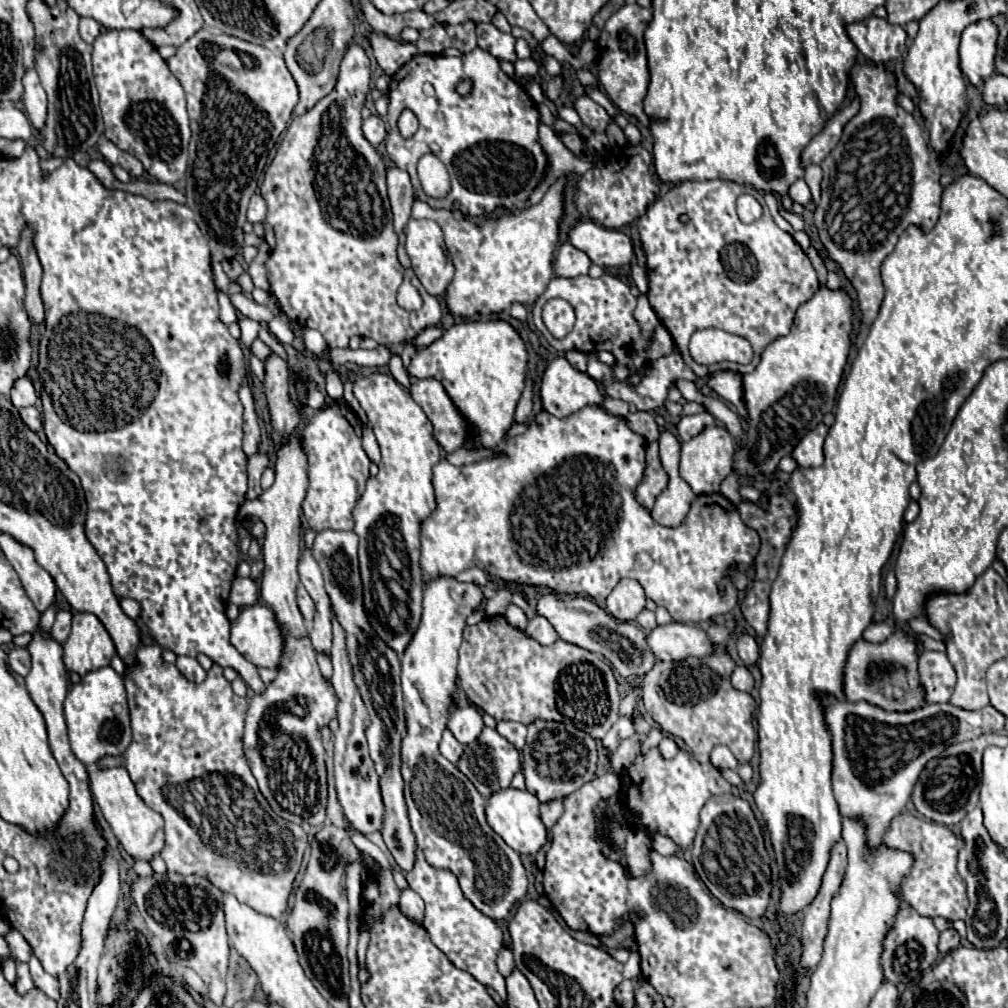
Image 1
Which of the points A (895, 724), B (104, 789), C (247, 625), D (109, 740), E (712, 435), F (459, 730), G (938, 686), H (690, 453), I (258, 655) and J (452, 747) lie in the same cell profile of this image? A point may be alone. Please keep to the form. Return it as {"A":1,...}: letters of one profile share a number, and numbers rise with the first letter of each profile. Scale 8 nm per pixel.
{"A":1,"B":2,"C":3,"D":4,"E":5,"F":6,"G":7,"H":5,"I":3,"J":8}

